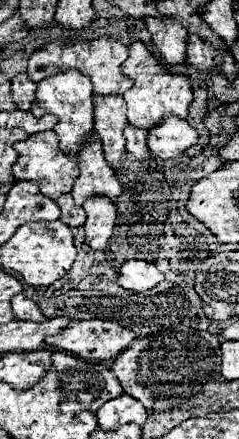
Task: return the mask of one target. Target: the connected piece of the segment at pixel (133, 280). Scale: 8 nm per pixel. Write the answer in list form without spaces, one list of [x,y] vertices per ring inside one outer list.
[[[130,259],[120,267],[118,283],[128,291],[150,291],[154,289],[164,275],[152,261],[138,261]]]

